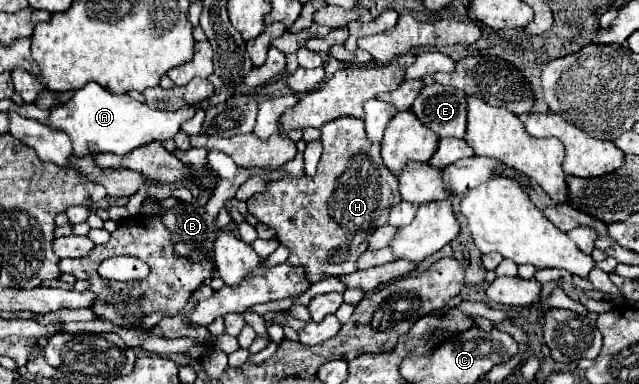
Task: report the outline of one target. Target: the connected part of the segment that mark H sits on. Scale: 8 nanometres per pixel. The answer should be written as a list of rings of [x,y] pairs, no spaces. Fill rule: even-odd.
[[[344,116],[324,124],[322,142],[324,142],[324,152],[314,176],[268,182],[268,186],[262,192],[254,194],[246,202],[250,214],[254,214],[262,224],[272,226],[276,230],[278,242],[290,248],[288,264],[304,266],[310,282],[318,282],[328,276],[342,276],[356,272],[358,270],[356,262],[360,254],[368,250],[368,242],[376,226],[384,226],[388,222],[390,208],[402,200],[398,192],[398,178],[384,166],[380,156],[380,144],[368,140],[362,120]]]

